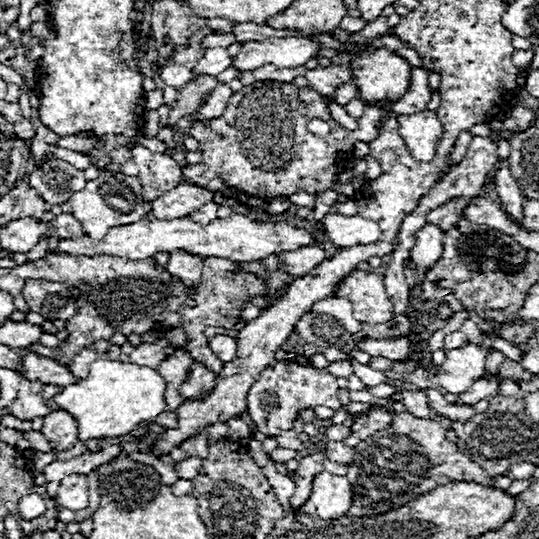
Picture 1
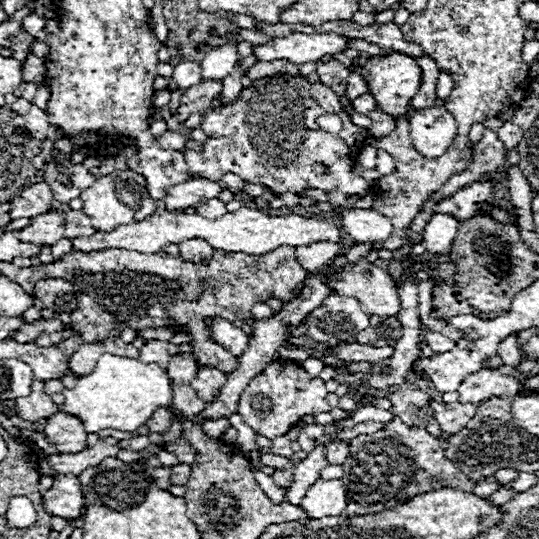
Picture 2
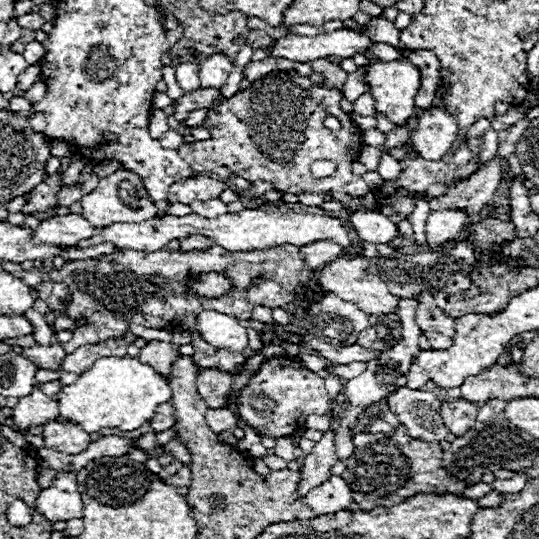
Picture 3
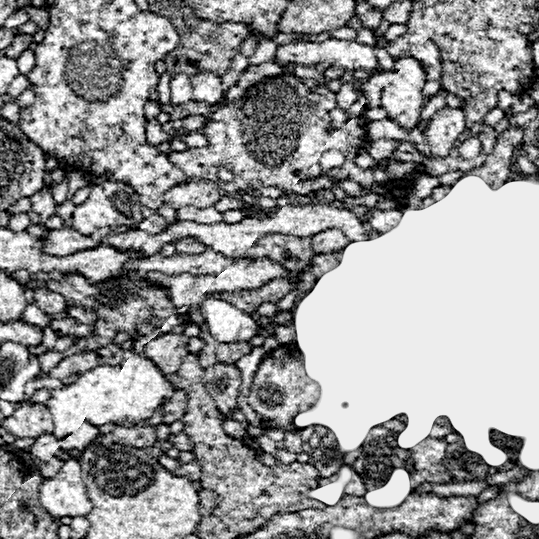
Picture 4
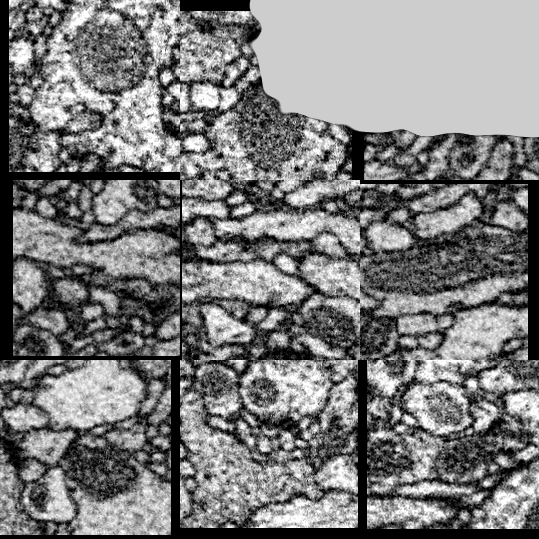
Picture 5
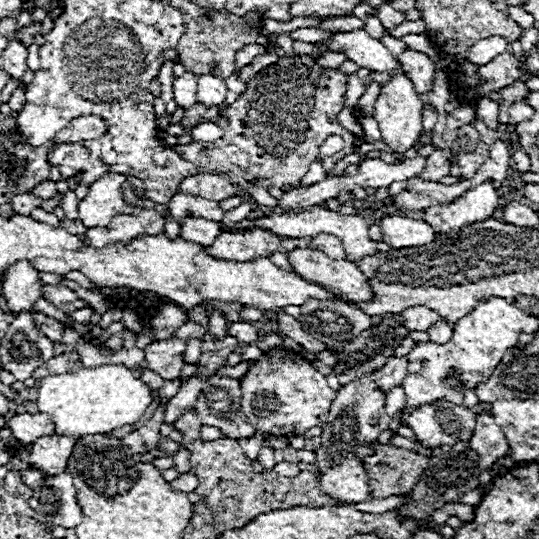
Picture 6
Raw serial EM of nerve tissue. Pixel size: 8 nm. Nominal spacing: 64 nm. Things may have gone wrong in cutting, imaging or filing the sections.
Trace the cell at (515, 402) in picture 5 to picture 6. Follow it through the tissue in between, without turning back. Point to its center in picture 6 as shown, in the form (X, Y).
(529, 425)

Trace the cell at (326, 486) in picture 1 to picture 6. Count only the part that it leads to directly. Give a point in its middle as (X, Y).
(349, 481)

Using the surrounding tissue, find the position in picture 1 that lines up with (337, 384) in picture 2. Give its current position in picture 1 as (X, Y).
(346, 379)

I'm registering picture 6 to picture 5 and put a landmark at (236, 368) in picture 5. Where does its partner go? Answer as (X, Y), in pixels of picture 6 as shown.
(238, 380)

